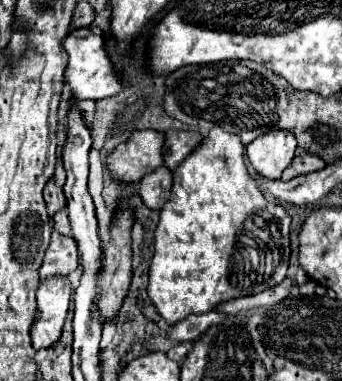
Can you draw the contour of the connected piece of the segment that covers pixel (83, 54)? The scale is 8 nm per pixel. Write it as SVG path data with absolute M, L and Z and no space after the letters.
M98 26L78 28L64 38L64 50L68 52L68 66L66 66L66 82L72 88L72 96L76 100L100 100L116 96L122 90L122 82L118 72L112 66L112 60L108 58L108 52L104 48L104 32Z

